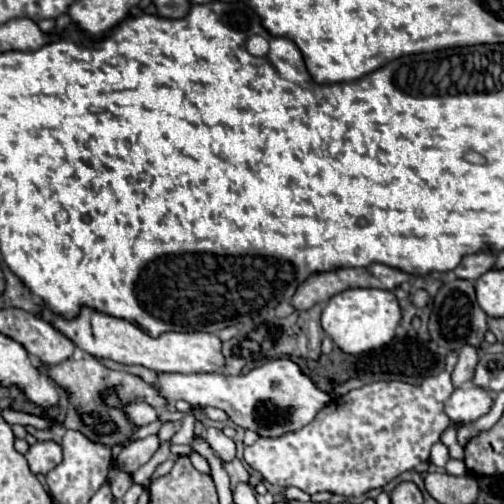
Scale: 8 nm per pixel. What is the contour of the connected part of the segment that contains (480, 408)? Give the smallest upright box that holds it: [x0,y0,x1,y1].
[446,386,494,422]

